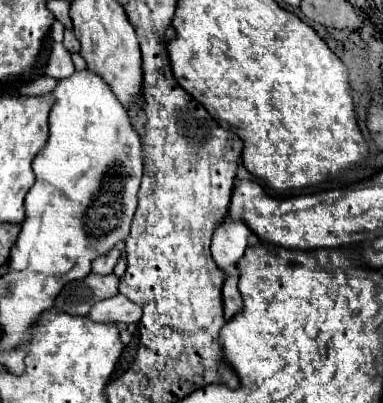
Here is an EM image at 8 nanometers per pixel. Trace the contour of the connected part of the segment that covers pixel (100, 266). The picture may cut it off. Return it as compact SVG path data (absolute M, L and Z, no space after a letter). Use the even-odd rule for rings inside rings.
M114 246L108 254L104 254L102 258L96 258L96 262L92 264L92 272L94 274L112 274L118 258L120 258L120 250Z

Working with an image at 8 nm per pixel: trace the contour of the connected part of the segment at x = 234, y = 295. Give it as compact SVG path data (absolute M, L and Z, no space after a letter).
M228 276L222 290L224 298L224 316L232 320L242 310L242 296L238 292L238 276Z

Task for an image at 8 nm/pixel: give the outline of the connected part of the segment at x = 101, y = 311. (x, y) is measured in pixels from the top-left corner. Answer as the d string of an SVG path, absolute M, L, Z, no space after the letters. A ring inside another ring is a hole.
M124 294L100 300L92 306L88 318L94 322L116 322L116 324L136 324L142 318L142 308L130 302Z

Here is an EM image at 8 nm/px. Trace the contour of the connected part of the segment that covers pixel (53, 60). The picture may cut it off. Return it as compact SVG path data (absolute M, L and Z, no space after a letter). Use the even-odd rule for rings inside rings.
M54 42L48 64L44 68L44 76L50 76L54 80L64 80L66 76L72 76L72 74L74 70L72 70L70 52L64 52L64 46L60 42Z

